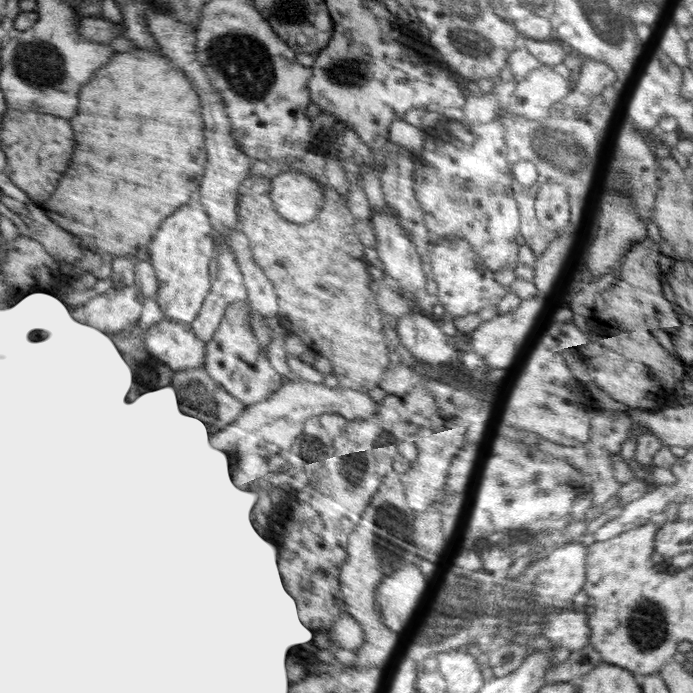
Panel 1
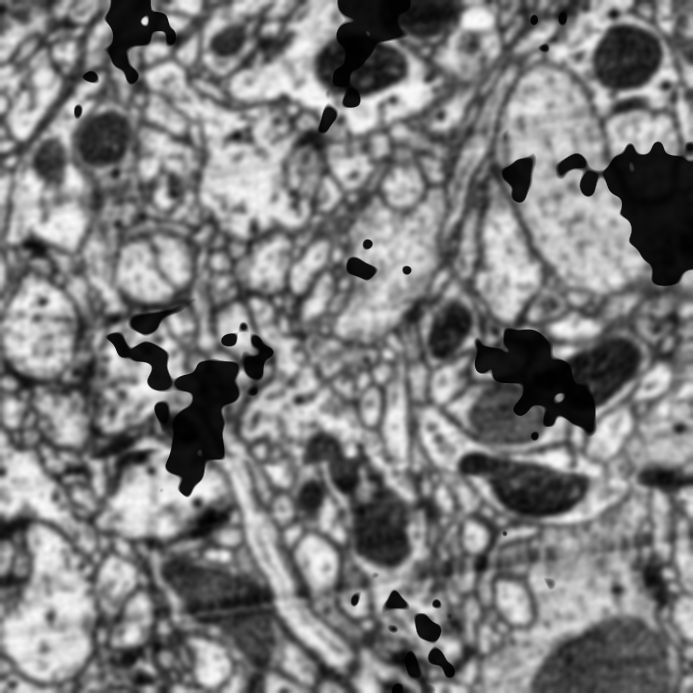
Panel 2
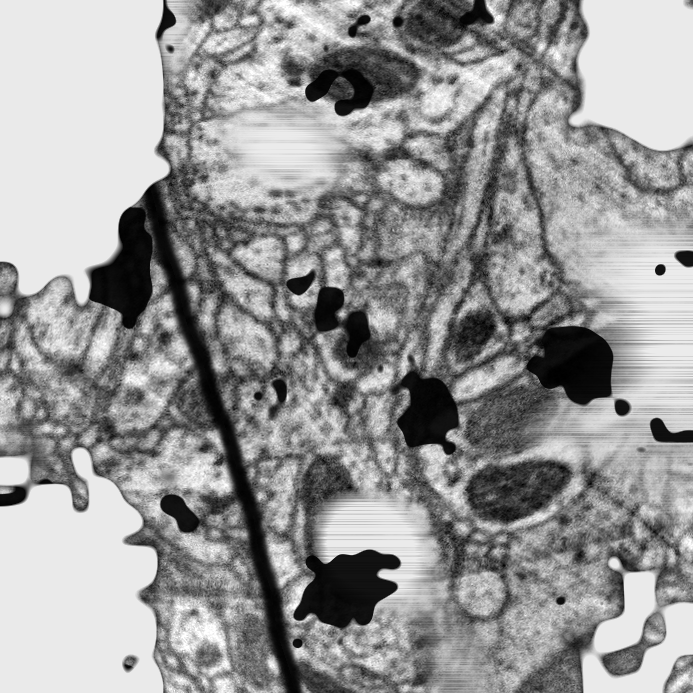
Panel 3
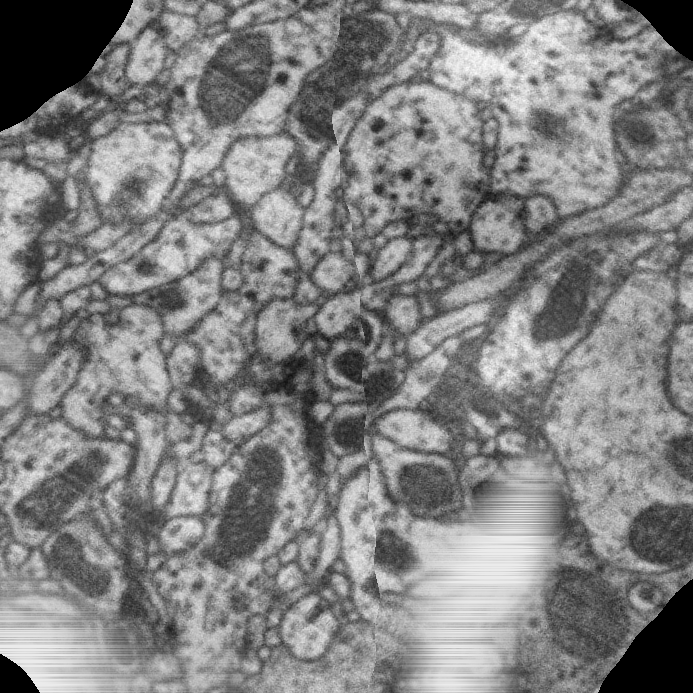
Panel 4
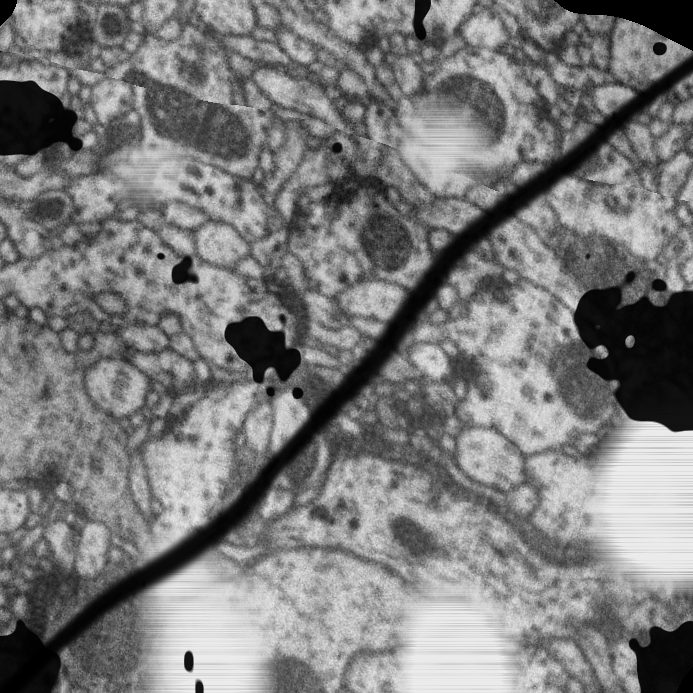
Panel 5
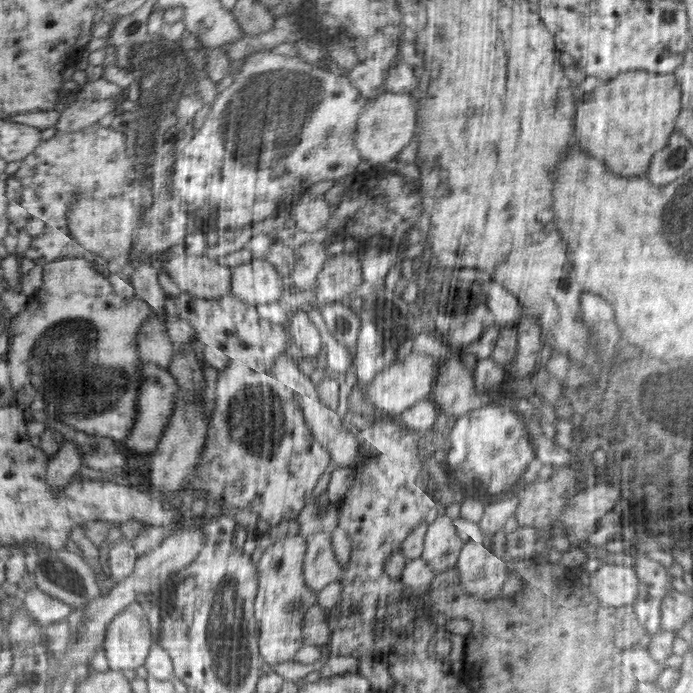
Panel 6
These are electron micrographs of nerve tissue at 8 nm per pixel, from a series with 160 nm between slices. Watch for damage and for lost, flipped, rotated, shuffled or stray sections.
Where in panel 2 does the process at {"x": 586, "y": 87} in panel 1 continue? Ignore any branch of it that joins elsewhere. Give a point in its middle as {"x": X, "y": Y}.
{"x": 159, "y": 111}

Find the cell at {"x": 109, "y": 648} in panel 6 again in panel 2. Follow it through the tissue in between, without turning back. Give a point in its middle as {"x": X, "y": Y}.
{"x": 116, "y": 580}

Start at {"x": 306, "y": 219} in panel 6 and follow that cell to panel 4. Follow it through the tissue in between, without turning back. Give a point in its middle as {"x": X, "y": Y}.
{"x": 388, "y": 260}

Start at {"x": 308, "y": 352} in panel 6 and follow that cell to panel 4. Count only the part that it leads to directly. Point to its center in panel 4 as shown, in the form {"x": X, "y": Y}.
{"x": 338, "y": 314}

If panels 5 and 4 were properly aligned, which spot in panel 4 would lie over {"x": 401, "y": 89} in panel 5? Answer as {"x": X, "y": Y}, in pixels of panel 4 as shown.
{"x": 94, "y": 253}

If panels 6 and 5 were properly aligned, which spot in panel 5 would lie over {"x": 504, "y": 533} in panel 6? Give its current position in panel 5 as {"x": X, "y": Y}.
{"x": 117, "y": 439}

